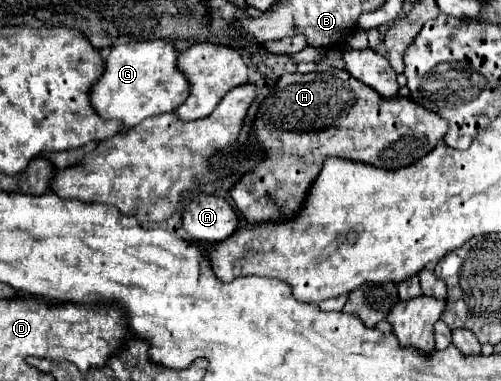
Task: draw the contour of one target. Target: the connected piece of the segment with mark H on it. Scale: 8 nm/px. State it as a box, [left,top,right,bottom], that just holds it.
[230,68,446,224]

